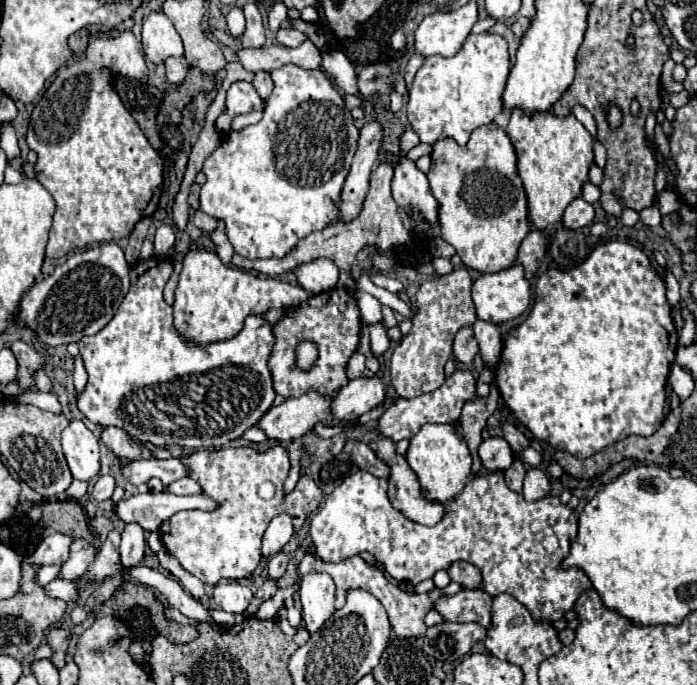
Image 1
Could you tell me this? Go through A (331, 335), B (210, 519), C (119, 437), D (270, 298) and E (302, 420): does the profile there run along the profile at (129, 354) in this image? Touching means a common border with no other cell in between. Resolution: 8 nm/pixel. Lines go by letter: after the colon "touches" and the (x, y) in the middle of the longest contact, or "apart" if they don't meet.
A: touches (269, 358)
B: touches (209, 449)
C: touches (126, 433)
D: touches (209, 342)
E: touches (263, 414)

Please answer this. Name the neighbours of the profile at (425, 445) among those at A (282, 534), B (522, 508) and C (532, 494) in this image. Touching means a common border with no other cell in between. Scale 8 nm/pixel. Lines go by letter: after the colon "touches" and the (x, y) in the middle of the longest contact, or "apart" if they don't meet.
A: apart
B: touches (461, 491)
C: apart

